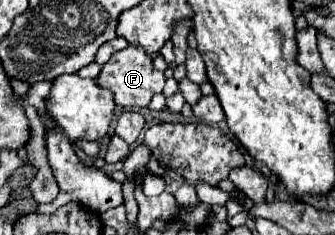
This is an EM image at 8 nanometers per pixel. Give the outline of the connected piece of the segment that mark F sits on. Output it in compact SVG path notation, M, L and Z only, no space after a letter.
M128 46L120 52L116 52L104 66L102 66L102 72L100 76L96 78L96 82L104 88L110 88L114 92L114 100L118 106L130 106L130 108L136 108L136 106L148 106L152 96L156 92L162 92L164 88L164 74L158 72L150 60L150 56L146 56L146 52L142 52L142 48L134 48L134 46Z

